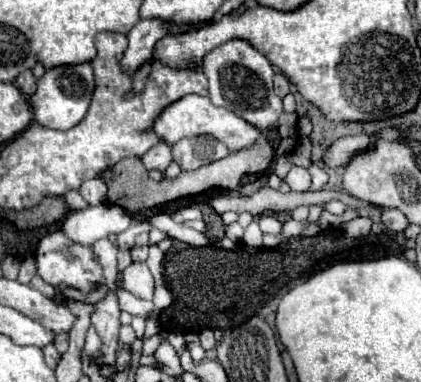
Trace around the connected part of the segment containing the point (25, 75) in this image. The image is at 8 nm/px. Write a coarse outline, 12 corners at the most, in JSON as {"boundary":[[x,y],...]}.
{"boundary":[[31,70],[17,76],[19,90],[29,96],[35,92],[35,76]]}

